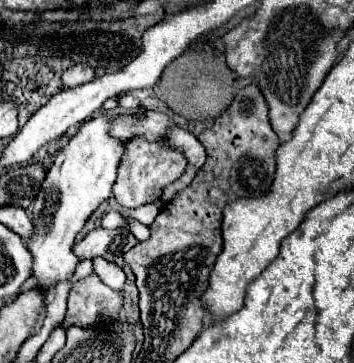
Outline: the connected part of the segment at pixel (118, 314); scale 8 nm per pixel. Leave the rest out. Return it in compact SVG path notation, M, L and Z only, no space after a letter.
M90 274L88 278L78 280L70 288L68 312L62 322L62 328L96 328L102 324L110 326L122 322L122 306L124 296L108 288L96 274Z

